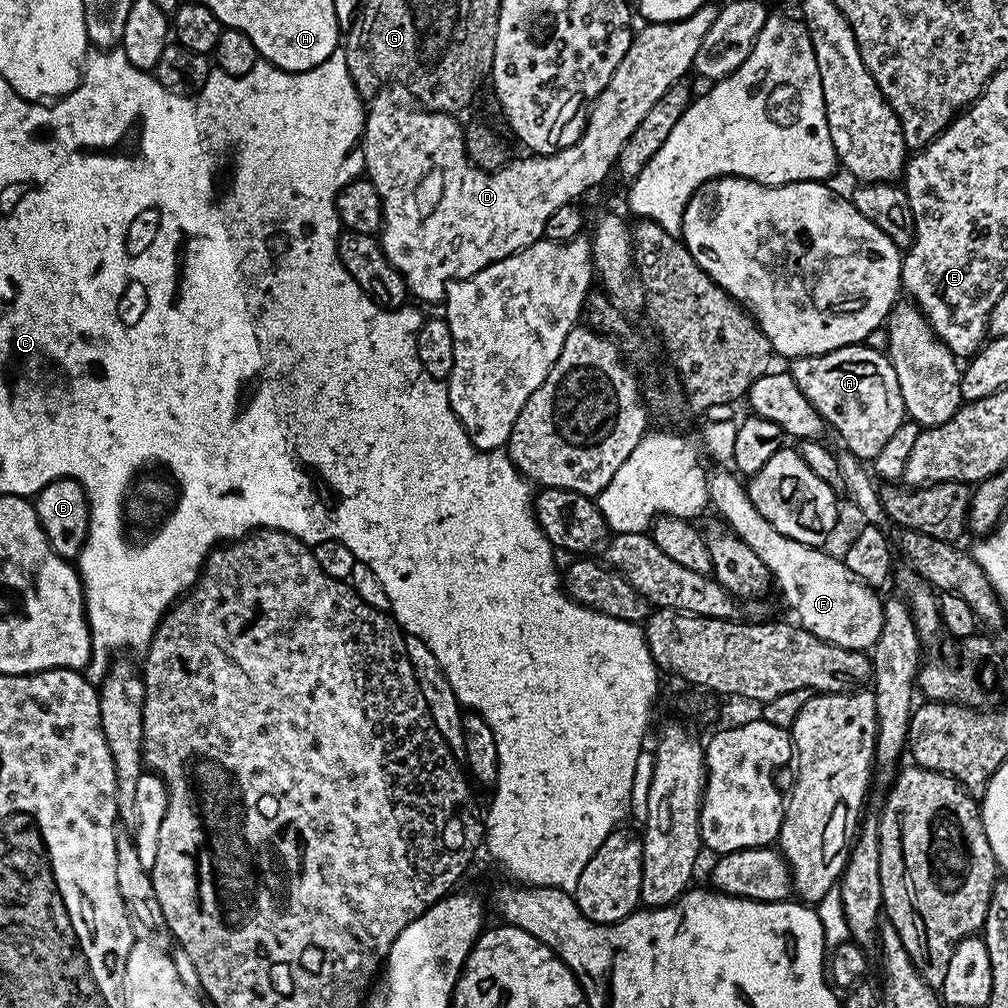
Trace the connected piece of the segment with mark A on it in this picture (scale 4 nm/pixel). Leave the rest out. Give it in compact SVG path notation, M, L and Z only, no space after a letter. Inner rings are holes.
M867 343L851 344L821 356L797 356L790 365L794 382L798 382L798 390L802 390L804 397L818 410L825 425L840 435L840 444L863 462L875 461L878 450L882 450L882 446L890 442L894 430L906 422L902 390L898 386L898 374L894 374L894 366L883 351L875 352L868 347Z

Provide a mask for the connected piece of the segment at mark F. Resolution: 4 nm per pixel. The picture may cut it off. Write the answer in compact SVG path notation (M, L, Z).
M713 471L709 475L708 498L711 507L716 507L720 511L719 519L738 538L742 538L742 542L746 542L746 546L750 546L750 550L754 550L754 554L762 558L762 562L766 562L775 587L780 587L785 602L792 607L799 627L828 644L855 652L864 652L874 647L878 642L878 634L882 634L884 617L884 600L876 597L877 589L859 580L844 565L839 555L827 556L823 547L803 544L774 530L774 526L770 526L766 518L762 518L762 514L749 498L748 489L741 477L729 472Z

